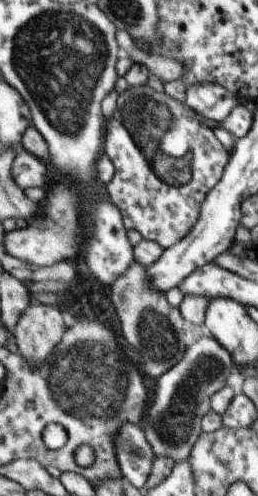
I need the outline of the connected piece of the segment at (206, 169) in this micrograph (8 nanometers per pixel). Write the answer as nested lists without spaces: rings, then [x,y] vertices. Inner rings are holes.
[[[147,83],[128,85],[116,103],[117,109],[109,117],[108,135],[105,138],[105,155],[113,163],[115,174],[105,189],[112,202],[120,208],[127,229],[136,229],[143,238],[167,249],[195,227],[201,213],[201,203],[205,201],[207,192],[221,181],[225,166],[231,161],[230,153],[199,113],[166,92],[154,91]]]

